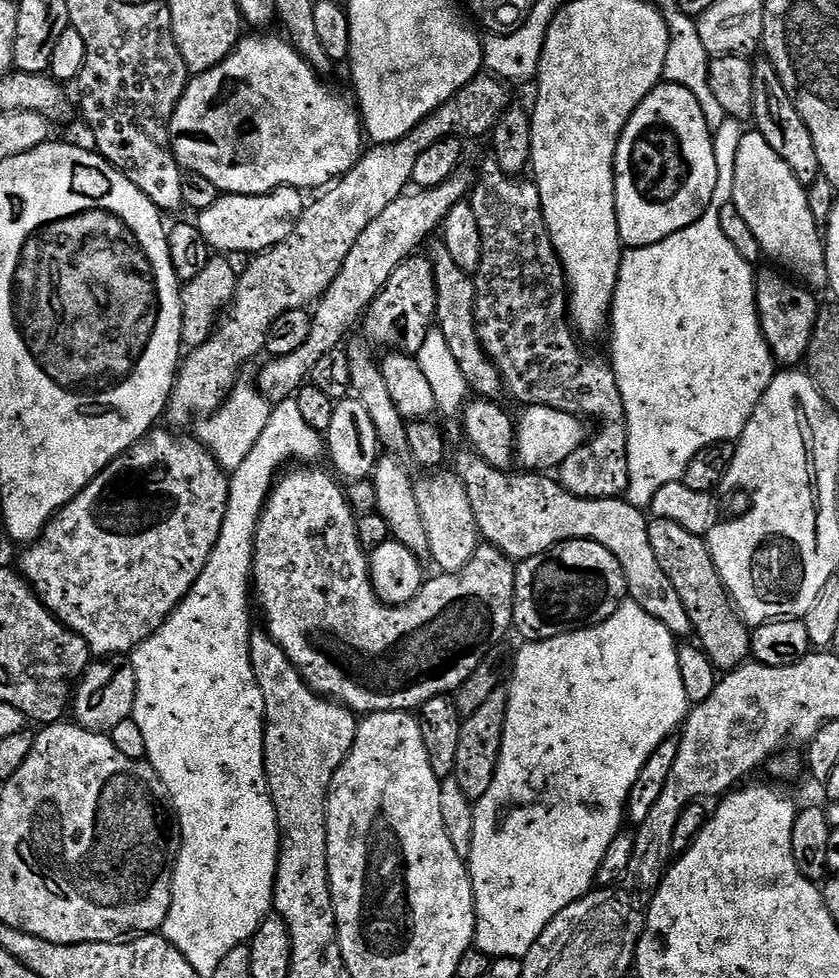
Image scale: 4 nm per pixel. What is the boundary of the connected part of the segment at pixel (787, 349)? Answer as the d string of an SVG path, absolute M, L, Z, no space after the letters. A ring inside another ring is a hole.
M779 271L776 272L755 273L756 309L760 329L777 365L800 366L805 363L810 338L814 334L816 315L819 314L821 305L816 304L817 293L813 289Z

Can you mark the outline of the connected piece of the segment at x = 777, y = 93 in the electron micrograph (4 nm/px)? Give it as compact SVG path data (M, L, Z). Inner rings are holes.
M760 58L760 61L757 59L753 63L752 77L754 78L754 110L752 114L755 131L760 132L762 138L766 138L766 142L770 142L770 146L774 146L774 154L778 154L778 158L782 158L782 162L786 162L786 166L790 166L790 170L794 170L794 178L798 178L800 185L811 189L812 183L816 179L818 181L821 179L822 173L818 162L818 150L814 150L814 138L810 138L810 130L806 130L806 122L802 122L794 102L790 102L790 94L786 94L786 86L782 86L774 66L767 58Z

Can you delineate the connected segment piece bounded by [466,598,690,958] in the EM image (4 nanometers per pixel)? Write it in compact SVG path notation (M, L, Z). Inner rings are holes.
M631 598L625 599L624 603L618 606L618 610L614 610L614 614L600 624L593 624L590 628L579 628L577 632L567 632L549 640L524 642L519 646L520 653L517 654L516 665L512 668L512 684L507 685L508 709L498 766L494 780L490 782L490 788L486 790L486 794L482 794L480 800L475 801L472 809L474 838L470 854L466 857L468 874L476 899L474 946L490 958L524 957L534 946L537 938L544 935L546 926L559 912L566 910L566 906L570 906L575 900L584 899L593 891L602 858L606 858L610 842L614 842L614 838L621 832L625 823L628 795L634 782L638 782L642 766L646 766L650 754L658 750L660 743L669 739L683 725L690 711L690 703L679 673L677 637L673 636L672 631L662 622L658 622L658 618L646 614L646 610L642 610L642 606L638 606L638 602L634 602Z

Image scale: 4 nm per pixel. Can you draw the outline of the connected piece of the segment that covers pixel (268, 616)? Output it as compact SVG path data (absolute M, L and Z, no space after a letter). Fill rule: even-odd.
M285 471L273 483L268 499L264 501L264 513L256 527L256 541L254 542L254 558L252 559L252 578L254 585L254 600L260 603L264 611L266 631L272 641L283 649L290 658L290 662L302 674L302 678L321 696L327 696L346 708L351 708L357 714L371 714L374 712L412 712L419 709L421 704L430 698L455 693L456 689L470 678L470 674L485 656L493 651L492 643L503 638L513 627L512 607L514 606L514 582L516 581L517 565L508 556L503 556L497 548L481 546L476 553L457 572L436 574L436 577L425 579L420 593L410 602L405 604L384 604L372 585L372 569L370 556L363 546L359 544L356 533L357 517L352 516L354 511L349 497L336 485L337 477L328 472L288 472Z

